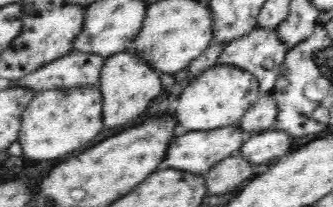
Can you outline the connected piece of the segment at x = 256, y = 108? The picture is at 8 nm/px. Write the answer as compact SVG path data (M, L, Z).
M271 93L260 95L256 103L250 109L246 109L242 119L238 121L243 133L242 141L245 142L262 131L276 131L277 113L277 103L274 96Z

